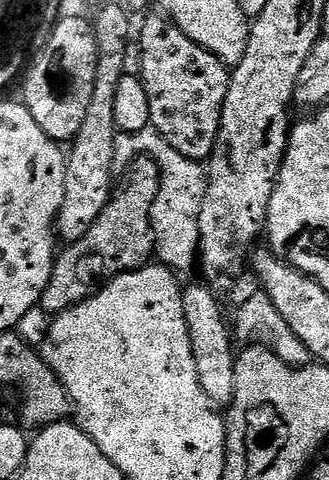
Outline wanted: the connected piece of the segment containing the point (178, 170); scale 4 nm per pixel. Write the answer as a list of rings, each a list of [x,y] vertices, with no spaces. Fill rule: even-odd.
[[[152,128],[134,134],[118,133],[115,140],[117,162],[128,164],[138,154],[147,154],[156,160],[161,173],[159,196],[151,208],[149,217],[155,236],[153,252],[156,261],[174,272],[189,270],[193,265],[196,267],[201,249],[201,233],[197,217],[199,212],[203,212],[203,200],[209,183],[206,167],[200,162],[175,152],[175,148],[171,148],[171,144],[167,144],[167,140],[163,140],[163,136]],[[185,214],[189,214],[189,218],[185,218]]]

